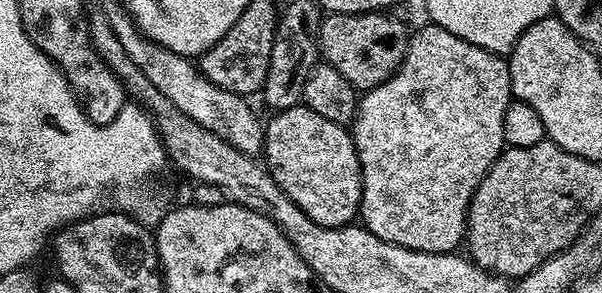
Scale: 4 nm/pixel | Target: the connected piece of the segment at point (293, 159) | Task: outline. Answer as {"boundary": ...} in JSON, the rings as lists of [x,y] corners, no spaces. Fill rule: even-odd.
{"boundary":[[[303,103],[274,112],[272,116],[264,126],[263,150],[263,164],[269,170],[271,179],[275,179],[291,203],[295,203],[315,223],[323,227],[350,224],[361,208],[361,164],[357,158],[352,132],[344,125],[331,123],[331,119],[323,119],[323,115],[311,111]]]}

